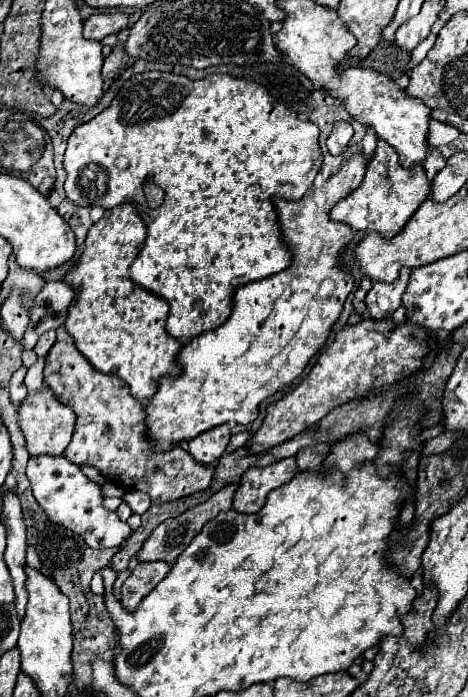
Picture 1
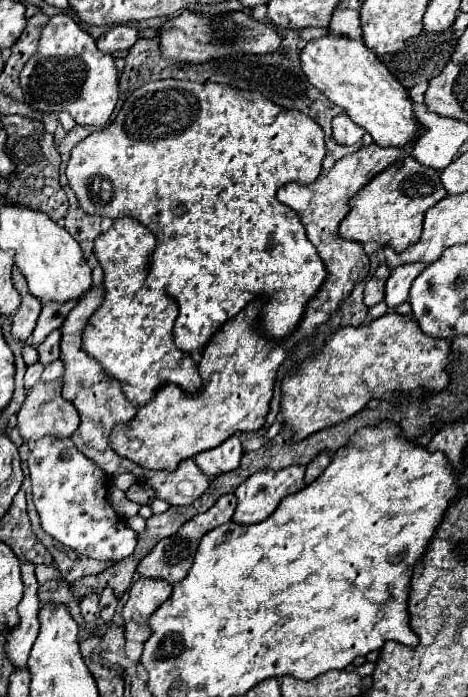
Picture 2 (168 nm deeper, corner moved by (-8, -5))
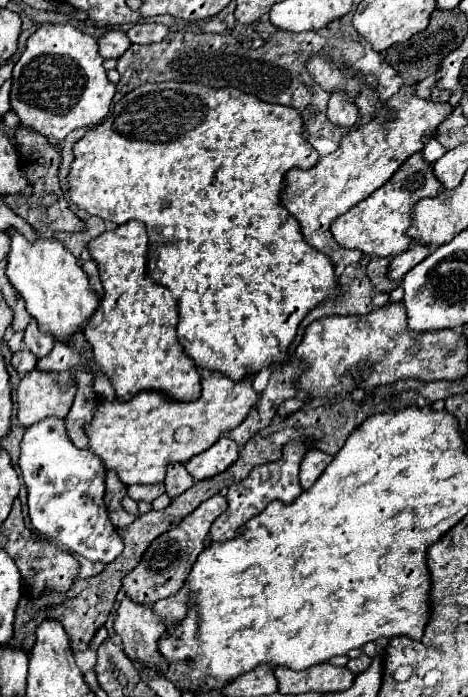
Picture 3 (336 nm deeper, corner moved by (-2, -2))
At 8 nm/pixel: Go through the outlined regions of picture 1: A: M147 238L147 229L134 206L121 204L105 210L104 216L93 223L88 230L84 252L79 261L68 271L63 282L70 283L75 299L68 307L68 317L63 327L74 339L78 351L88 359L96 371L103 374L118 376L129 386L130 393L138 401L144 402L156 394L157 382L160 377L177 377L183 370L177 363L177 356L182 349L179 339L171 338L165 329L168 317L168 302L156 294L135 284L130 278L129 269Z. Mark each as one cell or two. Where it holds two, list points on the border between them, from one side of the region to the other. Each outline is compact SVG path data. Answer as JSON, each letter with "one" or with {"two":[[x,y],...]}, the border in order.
{"A":"one"}

